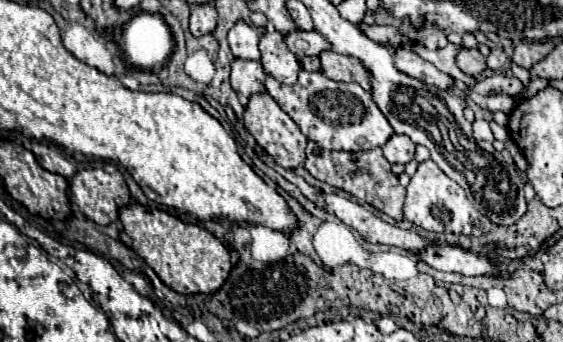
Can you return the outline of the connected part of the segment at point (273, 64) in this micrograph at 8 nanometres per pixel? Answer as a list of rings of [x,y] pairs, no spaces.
[[[266,30],[266,34],[260,38],[260,52],[262,52],[262,66],[264,70],[280,80],[282,84],[294,84],[298,80],[300,62],[298,58],[288,50],[284,42],[284,34],[278,30]]]

